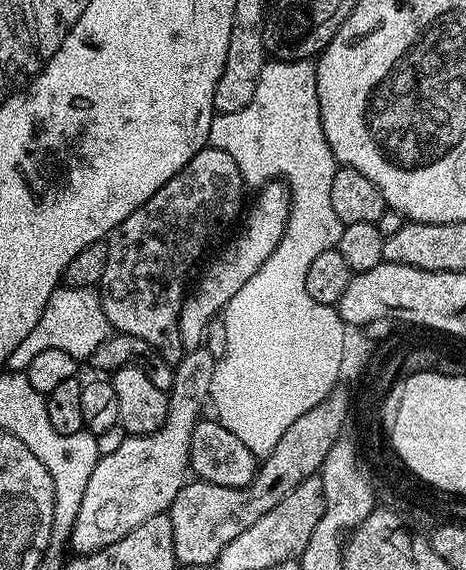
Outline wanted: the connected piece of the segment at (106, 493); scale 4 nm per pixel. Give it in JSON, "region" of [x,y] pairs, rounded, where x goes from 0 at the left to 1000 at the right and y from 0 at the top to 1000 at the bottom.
{"region":[[[436,607],[425,612],[401,616],[393,626],[386,628],[386,633],[376,637],[369,654],[369,674],[367,681],[361,686],[361,716],[356,737],[350,739],[350,744],[343,746],[326,761],[300,761],[300,763],[277,763],[268,767],[262,779],[253,786],[245,788],[242,793],[227,795],[217,798],[212,809],[206,811],[202,828],[193,832],[191,847],[185,849],[185,860],[178,865],[176,886],[167,895],[167,907],[155,921],[152,940],[148,944],[148,960],[161,970],[197,970],[206,965],[215,965],[221,960],[234,958],[240,953],[249,953],[253,947],[262,946],[264,940],[275,939],[296,925],[298,919],[311,918],[313,912],[324,909],[324,905],[354,900],[369,886],[369,881],[388,856],[395,853],[395,847],[403,835],[403,793],[406,793],[406,775],[408,765],[414,763],[414,751],[418,751],[423,740],[431,735],[431,726],[436,712],[444,711],[448,698],[453,696],[453,684],[457,677],[457,660],[459,646],[464,644],[461,619],[453,619],[448,609]]]}

